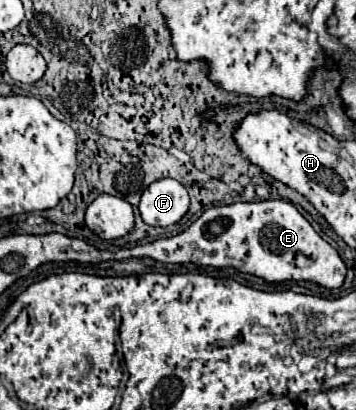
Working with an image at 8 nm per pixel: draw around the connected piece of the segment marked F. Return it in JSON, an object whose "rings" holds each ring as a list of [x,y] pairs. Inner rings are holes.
{"rings":[[[173,178],[153,182],[141,196],[139,212],[145,224],[171,226],[177,224],[189,210],[189,196],[183,184]]]}

